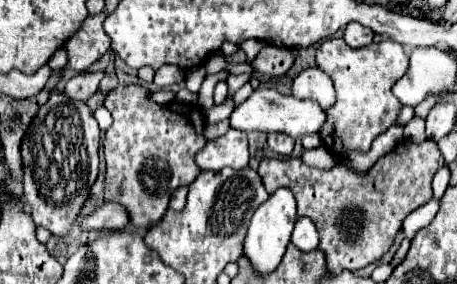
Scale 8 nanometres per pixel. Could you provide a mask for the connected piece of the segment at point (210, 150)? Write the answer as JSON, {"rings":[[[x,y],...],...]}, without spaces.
{"rings":[[[230,128],[224,136],[216,138],[216,140],[210,140],[206,144],[206,148],[202,148],[198,154],[196,154],[196,164],[202,168],[202,170],[222,170],[226,166],[230,168],[246,168],[248,166],[248,140],[246,140],[246,132],[242,130],[236,130],[236,128]]]}

